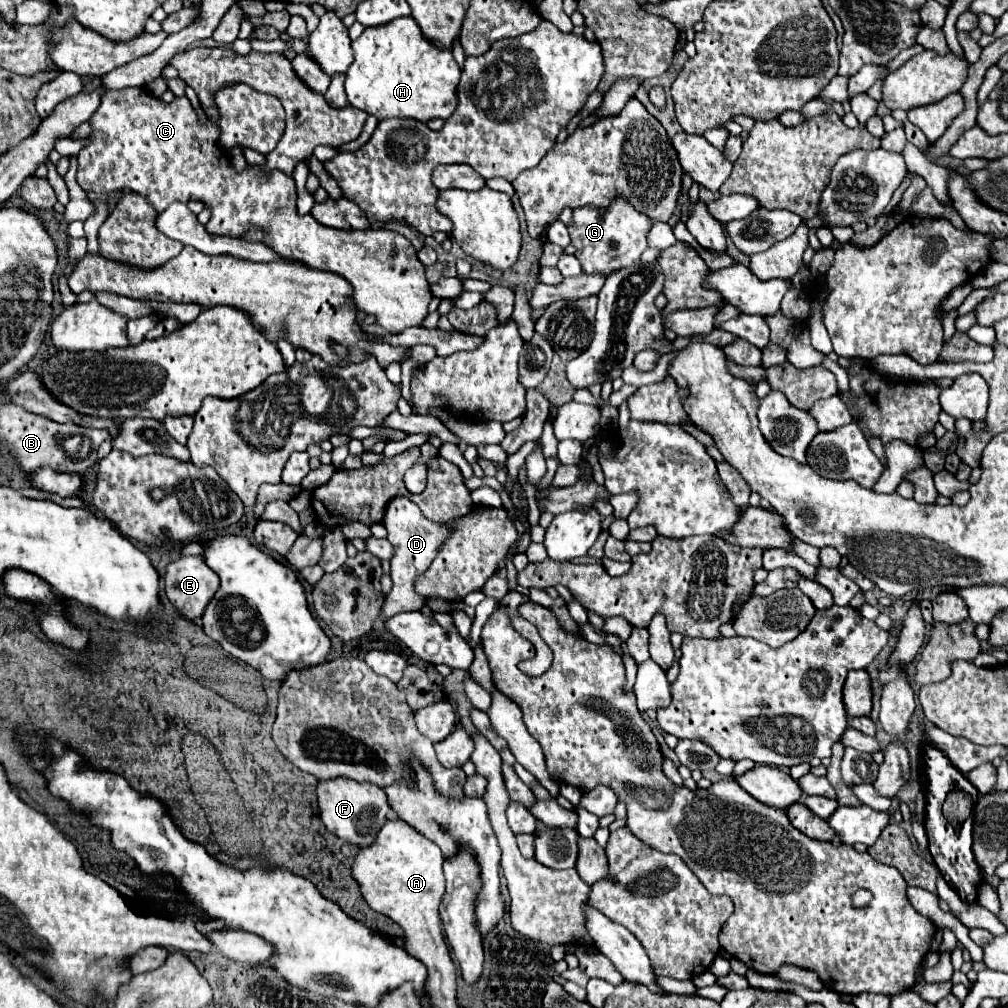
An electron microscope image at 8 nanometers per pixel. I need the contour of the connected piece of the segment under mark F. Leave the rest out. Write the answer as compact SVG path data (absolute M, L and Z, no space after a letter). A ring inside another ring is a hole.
M335 778L319 782L317 798L321 808L321 820L327 826L327 830L357 848L371 846L377 840L377 834L385 824L387 816L391 814L391 806L387 804L387 794L383 788L369 782L367 784L355 782L351 778Z

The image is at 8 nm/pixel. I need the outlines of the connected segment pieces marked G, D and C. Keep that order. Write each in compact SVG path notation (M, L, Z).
M615 196L607 208L595 208L595 206L583 206L573 210L573 224L569 224L571 244L575 246L575 256L579 258L585 274L605 272L611 274L615 270L631 266L631 262L639 260L639 256L645 252L647 242L647 230L651 228L651 218L647 214L633 208L631 202L623 196Z
M395 496L387 508L385 508L385 516L383 516L383 524L387 528L387 540L393 544L395 554L391 558L391 580L393 580L393 590L387 596L385 604L383 604L383 616L381 620L387 620L399 612L407 612L407 610L421 610L421 606L425 604L425 598L415 594L413 590L413 582L417 578L417 574L423 574L433 558L439 552L439 546L443 544L443 540L447 538L449 530L441 524L435 524L431 520L427 520L423 516L423 512L419 510L419 506L415 502L411 502L405 496Z
M121 88L103 90L101 104L89 120L91 134L89 144L79 152L77 182L85 192L113 192L131 188L133 192L145 194L155 210L163 212L173 200L203 200L211 208L211 220L207 222L207 232L223 234L231 238L241 238L251 226L263 226L267 230L267 246L285 258L295 258L311 268L335 272L343 276L353 286L353 300L357 310L375 316L375 324L391 334L399 334L405 328L421 326L427 318L431 290L425 278L425 266L417 258L413 244L399 232L393 230L337 230L319 224L313 216L297 214L297 190L295 180L285 174L259 174L255 166L247 166L237 174L231 162L221 156L217 146L219 128L211 120L199 122L189 98L175 98L171 104L161 98L153 98L145 88Z

